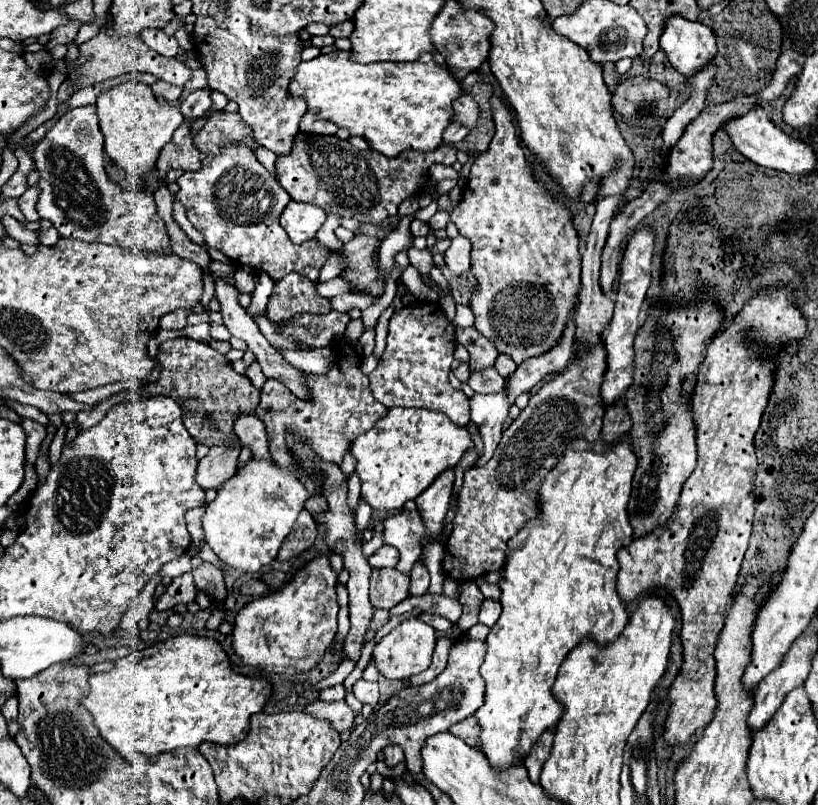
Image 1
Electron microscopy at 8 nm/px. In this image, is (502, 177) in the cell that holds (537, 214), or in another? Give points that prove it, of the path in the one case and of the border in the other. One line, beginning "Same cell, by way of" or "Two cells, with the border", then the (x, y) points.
Same cell, by way of (522, 207)

